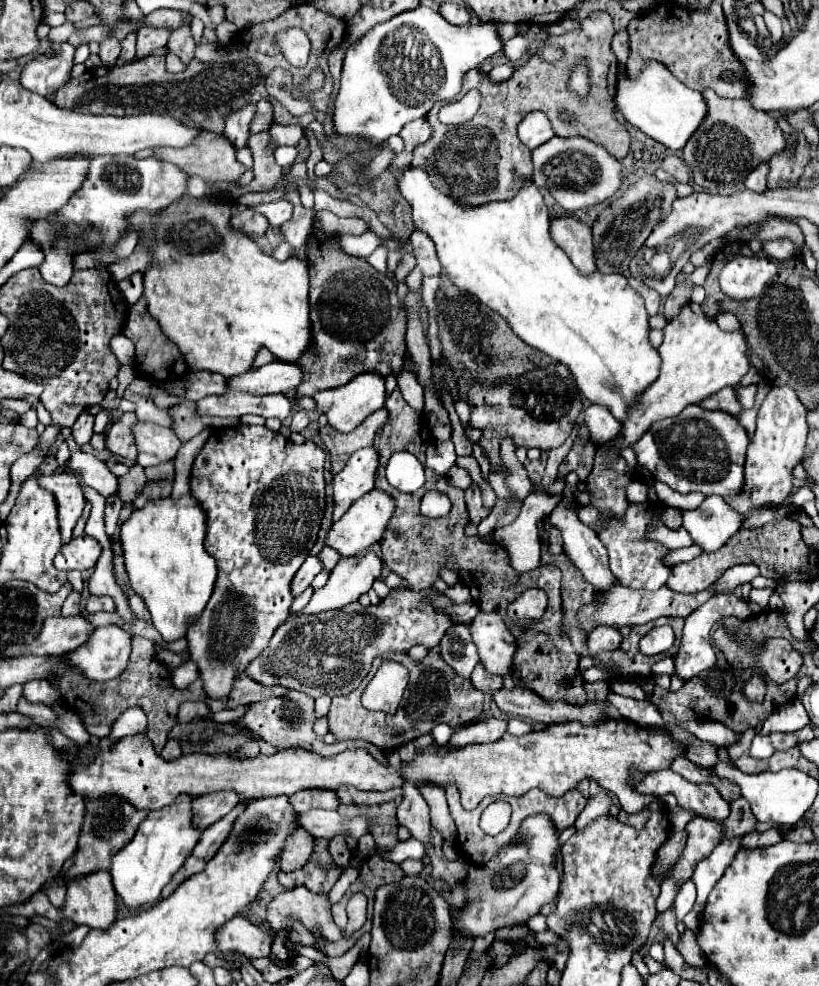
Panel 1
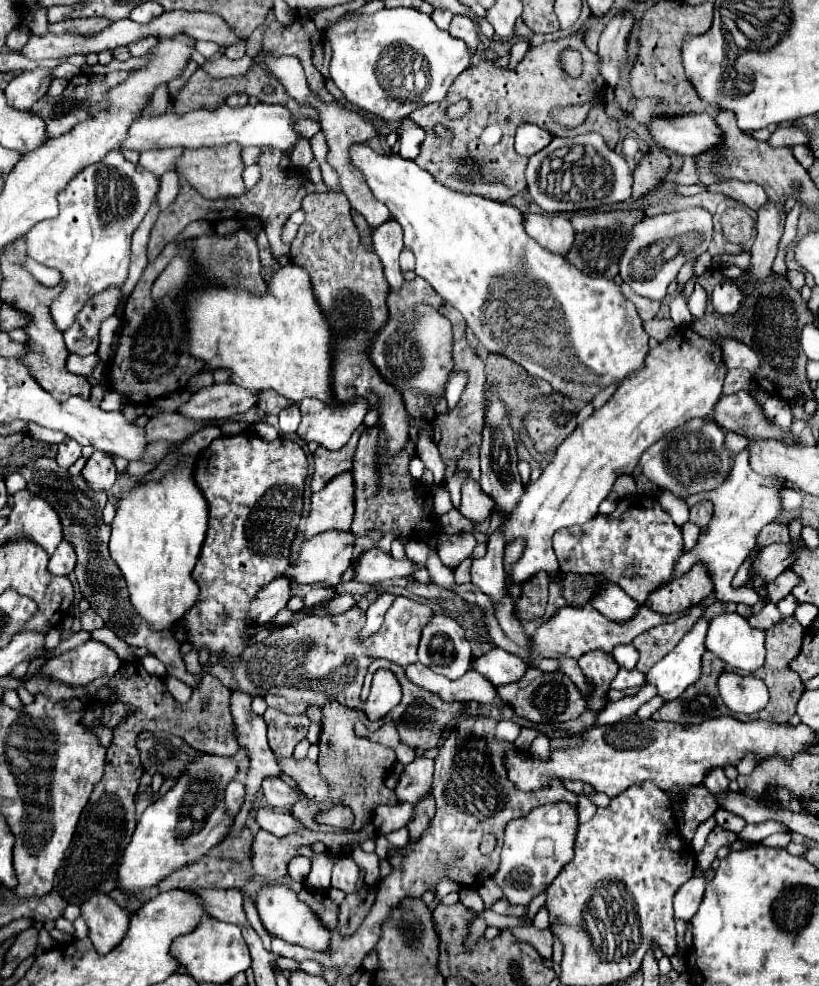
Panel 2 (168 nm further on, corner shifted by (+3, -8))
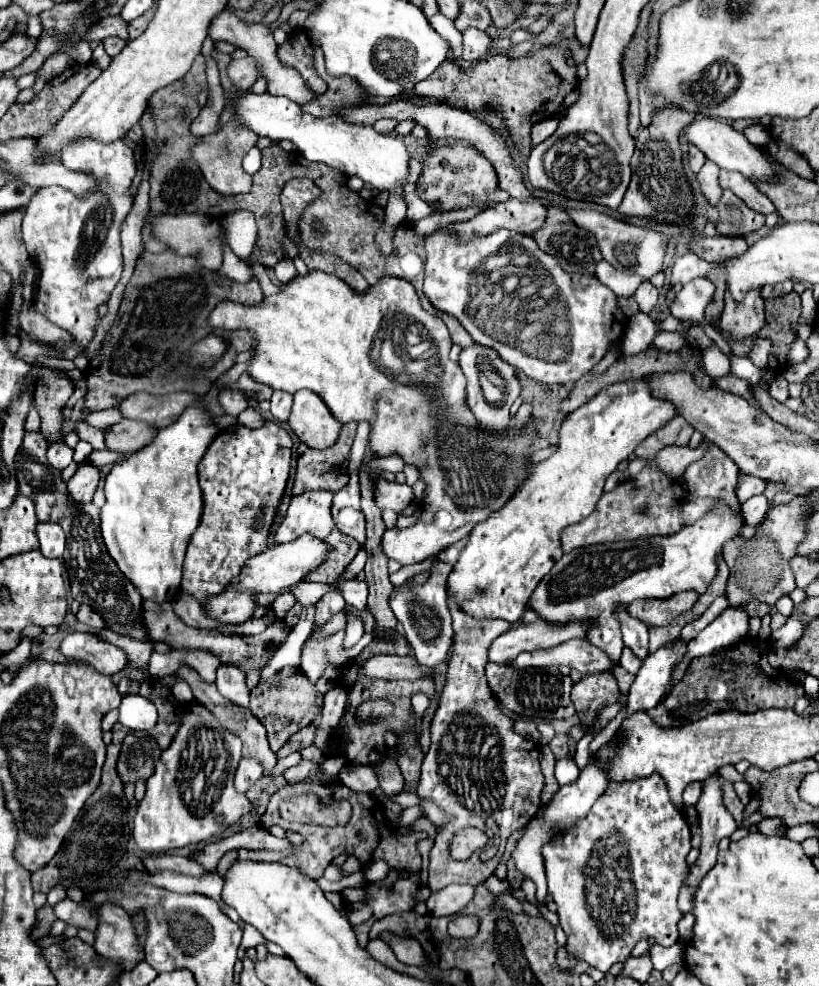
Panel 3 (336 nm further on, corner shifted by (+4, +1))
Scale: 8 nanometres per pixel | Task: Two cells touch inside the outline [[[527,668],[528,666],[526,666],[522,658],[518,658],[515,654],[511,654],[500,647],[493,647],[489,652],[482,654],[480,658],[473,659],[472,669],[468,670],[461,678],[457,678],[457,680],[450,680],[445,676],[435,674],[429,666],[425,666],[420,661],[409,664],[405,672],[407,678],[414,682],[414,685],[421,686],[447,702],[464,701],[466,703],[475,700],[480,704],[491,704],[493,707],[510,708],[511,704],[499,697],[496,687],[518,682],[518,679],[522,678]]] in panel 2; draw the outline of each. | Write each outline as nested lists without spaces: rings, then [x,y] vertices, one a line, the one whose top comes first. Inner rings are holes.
[[[493,647],[480,658],[473,659],[472,667],[495,687],[518,682],[527,668],[522,658],[500,647]]]
[[[419,662],[409,664],[405,669],[407,678],[414,685],[436,694],[447,702],[476,701],[480,704],[491,704],[493,707],[510,708],[505,700],[499,697],[496,687],[474,669],[468,670],[457,680],[450,680],[440,674],[435,674],[429,666]]]

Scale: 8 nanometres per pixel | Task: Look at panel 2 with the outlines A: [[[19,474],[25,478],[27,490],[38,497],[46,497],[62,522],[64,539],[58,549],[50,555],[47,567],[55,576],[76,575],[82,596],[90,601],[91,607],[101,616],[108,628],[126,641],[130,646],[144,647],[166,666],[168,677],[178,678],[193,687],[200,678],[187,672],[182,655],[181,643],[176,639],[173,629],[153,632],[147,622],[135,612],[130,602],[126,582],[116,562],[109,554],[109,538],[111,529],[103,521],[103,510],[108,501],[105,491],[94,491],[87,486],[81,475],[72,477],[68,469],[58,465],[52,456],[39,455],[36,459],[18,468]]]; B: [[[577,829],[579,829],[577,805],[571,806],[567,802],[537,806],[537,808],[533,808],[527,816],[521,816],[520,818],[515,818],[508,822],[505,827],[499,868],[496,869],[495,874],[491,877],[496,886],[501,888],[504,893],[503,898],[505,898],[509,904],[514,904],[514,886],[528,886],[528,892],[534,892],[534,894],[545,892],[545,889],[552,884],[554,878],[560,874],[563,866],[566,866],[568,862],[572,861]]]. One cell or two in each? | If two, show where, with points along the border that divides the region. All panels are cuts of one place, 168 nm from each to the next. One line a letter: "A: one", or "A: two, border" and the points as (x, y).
A: two, border (64, 539), (67, 539), (75, 550), (76, 562), (74, 571)
B: one

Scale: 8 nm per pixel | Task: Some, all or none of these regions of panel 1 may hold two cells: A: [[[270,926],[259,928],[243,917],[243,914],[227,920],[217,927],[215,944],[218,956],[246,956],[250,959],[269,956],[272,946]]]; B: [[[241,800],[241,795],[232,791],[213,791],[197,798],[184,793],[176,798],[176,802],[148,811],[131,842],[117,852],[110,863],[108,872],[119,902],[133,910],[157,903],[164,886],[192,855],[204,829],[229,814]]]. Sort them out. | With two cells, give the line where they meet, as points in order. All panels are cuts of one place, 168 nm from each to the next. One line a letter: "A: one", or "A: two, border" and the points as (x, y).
A: one
B: two, border (194, 798), (191, 802), (193, 820), (203, 829)

